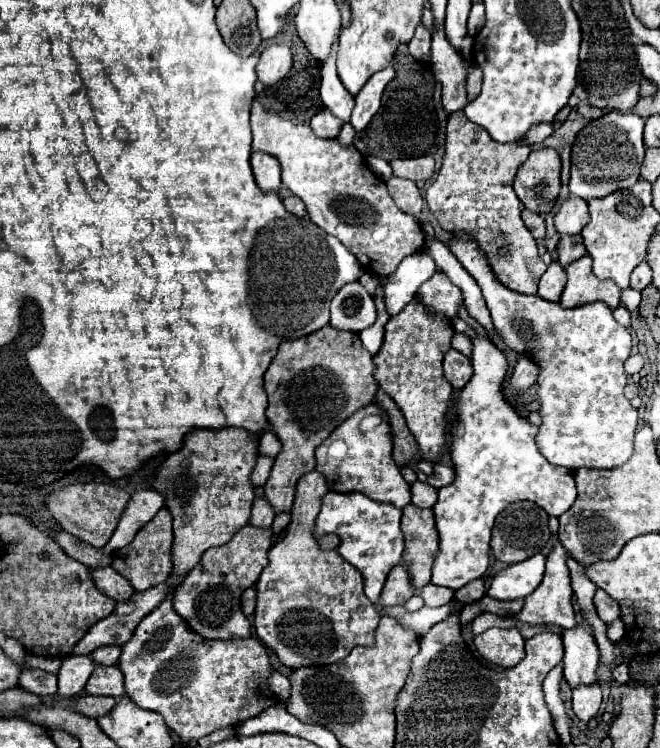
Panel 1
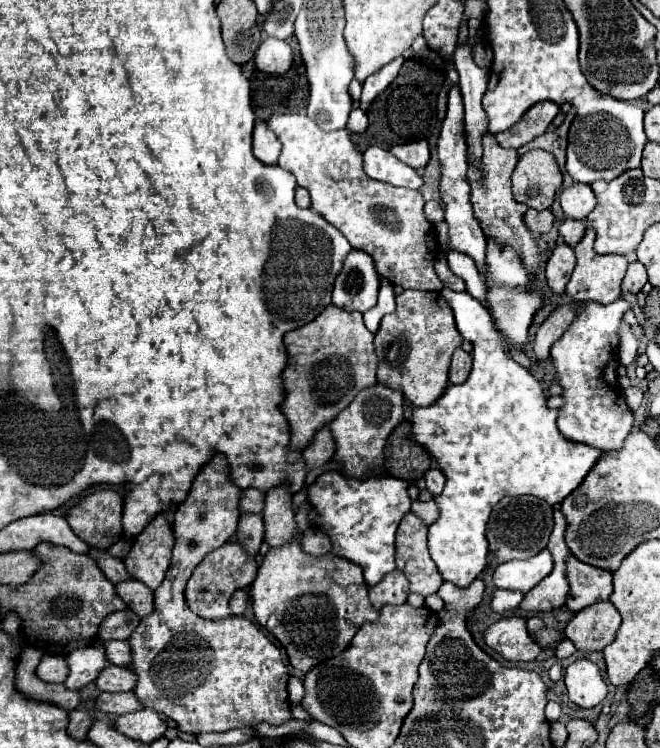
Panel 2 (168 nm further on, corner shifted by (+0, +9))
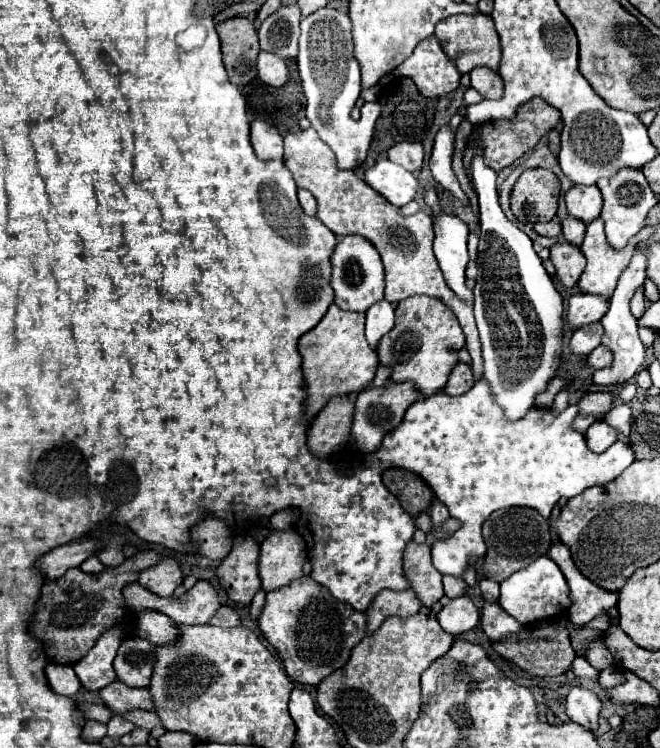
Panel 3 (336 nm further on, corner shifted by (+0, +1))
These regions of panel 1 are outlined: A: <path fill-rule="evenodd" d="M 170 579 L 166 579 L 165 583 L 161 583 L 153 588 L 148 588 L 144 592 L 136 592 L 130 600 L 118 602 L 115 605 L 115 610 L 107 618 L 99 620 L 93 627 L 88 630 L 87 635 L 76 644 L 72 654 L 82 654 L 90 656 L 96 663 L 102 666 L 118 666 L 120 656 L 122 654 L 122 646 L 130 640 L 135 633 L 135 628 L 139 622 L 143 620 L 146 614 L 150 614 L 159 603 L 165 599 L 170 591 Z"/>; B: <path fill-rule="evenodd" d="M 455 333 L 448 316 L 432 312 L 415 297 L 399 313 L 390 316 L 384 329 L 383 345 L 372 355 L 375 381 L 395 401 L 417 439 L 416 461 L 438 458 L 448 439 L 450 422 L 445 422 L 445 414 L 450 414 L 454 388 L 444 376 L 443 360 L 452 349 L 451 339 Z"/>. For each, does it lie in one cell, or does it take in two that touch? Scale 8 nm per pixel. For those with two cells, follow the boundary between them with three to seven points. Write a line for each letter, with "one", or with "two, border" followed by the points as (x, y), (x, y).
A: two, border (121, 647), (119, 645), (105, 645), (98, 647), (89, 655)
B: one

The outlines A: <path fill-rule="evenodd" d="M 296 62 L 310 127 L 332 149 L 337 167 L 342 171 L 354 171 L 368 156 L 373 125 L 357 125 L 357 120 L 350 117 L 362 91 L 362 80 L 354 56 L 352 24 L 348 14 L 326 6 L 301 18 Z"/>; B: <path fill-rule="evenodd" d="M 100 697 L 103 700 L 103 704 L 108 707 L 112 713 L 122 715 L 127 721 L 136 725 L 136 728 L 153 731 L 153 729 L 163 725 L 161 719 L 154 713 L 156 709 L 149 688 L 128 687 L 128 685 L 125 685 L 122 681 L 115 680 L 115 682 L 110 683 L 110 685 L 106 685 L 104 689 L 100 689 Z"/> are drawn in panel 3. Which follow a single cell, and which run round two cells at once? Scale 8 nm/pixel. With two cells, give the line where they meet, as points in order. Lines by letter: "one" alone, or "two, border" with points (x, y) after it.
A: one
B: two, border (153, 712), (151, 710), (135, 708), (126, 711), (122, 715)

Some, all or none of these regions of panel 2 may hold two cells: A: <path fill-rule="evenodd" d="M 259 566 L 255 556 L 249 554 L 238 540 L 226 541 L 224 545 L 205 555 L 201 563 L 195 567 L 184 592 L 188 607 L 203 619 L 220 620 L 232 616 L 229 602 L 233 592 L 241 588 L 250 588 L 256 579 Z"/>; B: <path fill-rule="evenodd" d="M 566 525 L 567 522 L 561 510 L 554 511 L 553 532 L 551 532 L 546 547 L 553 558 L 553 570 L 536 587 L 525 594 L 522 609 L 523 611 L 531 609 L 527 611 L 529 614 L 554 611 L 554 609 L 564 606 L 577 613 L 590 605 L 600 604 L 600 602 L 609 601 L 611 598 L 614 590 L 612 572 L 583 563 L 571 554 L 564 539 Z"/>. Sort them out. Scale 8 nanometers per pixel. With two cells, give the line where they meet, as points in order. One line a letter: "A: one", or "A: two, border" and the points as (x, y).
A: one
B: two, border (570, 553), (565, 559), (568, 582), (565, 605)

